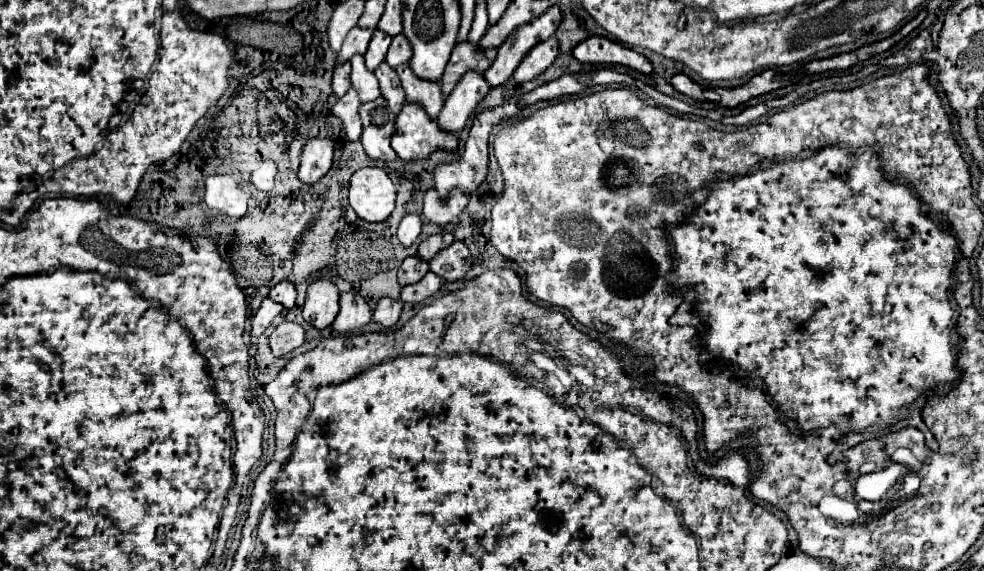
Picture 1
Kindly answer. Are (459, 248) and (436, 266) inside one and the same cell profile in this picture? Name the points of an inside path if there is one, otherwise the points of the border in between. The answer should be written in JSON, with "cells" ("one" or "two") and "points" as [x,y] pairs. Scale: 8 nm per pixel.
{"cells":"one","points":[[446,255]]}

